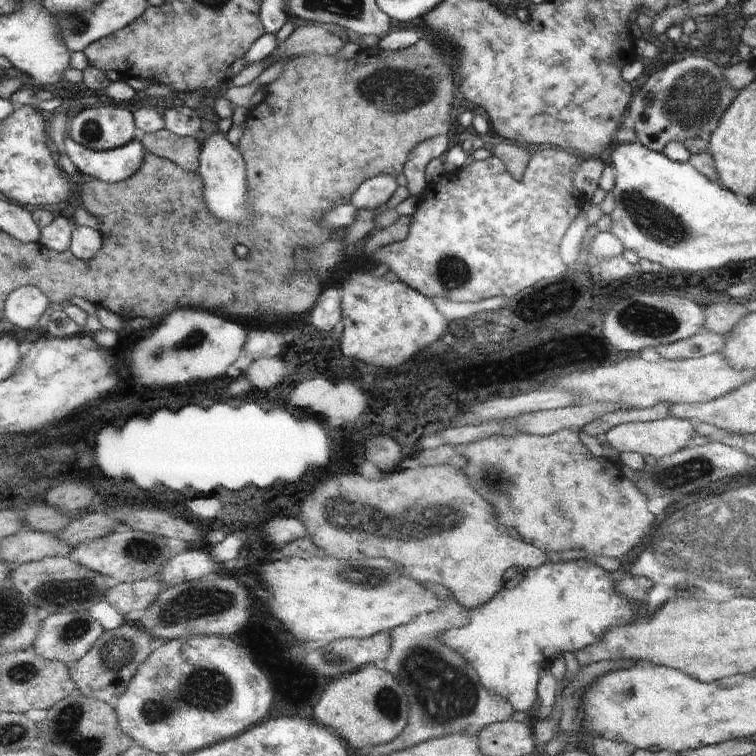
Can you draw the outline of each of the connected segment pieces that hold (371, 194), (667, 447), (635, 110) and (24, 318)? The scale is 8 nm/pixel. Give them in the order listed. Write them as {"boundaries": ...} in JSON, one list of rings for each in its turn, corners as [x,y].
{"boundaries":[[[[376,175],[366,179],[354,191],[350,203],[359,209],[368,208],[368,210],[372,210],[372,208],[384,204],[394,194],[398,186],[396,175]]],[[[668,416],[655,421],[620,424],[612,427],[605,435],[608,444],[612,448],[616,448],[618,453],[640,452],[643,456],[650,454],[650,456],[654,456],[658,460],[660,457],[665,458],[666,455],[676,454],[681,448],[687,446],[696,433],[696,423],[700,424],[700,422]]],[[[694,55],[685,56],[670,63],[648,78],[646,84],[642,86],[630,103],[628,121],[637,134],[636,141],[638,143],[643,144],[650,150],[662,153],[662,149],[669,142],[684,142],[700,136],[702,132],[712,132],[716,128],[722,113],[735,99],[737,92],[735,88],[728,84],[723,69],[712,63],[708,58]]],[[[24,285],[9,296],[6,318],[20,328],[36,328],[50,306],[55,305],[41,288]]]]}

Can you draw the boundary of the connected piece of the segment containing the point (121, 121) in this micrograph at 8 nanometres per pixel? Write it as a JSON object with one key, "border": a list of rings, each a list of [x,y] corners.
{"border":[[[105,105],[76,114],[69,121],[69,132],[88,148],[111,151],[130,144],[136,138],[138,126],[131,108]]]}

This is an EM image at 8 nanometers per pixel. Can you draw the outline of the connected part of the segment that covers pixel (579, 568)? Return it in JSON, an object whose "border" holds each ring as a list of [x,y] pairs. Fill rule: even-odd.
{"border":[[[576,556],[550,558],[537,569],[522,570],[521,581],[514,588],[503,588],[492,600],[471,610],[469,623],[465,627],[444,631],[441,641],[465,657],[490,693],[503,696],[514,710],[526,713],[538,698],[539,672],[550,665],[554,654],[561,652],[564,655],[566,651],[573,654],[604,638],[610,628],[632,622],[628,598],[617,592],[616,584],[606,573],[609,572],[590,562],[578,562]]]}

